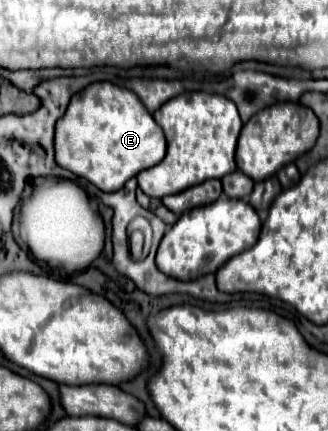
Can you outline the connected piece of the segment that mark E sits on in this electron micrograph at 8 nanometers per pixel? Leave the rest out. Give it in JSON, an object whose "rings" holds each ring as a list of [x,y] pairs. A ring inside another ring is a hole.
{"rings":[[[94,82],[72,96],[66,114],[56,122],[54,146],[56,164],[86,178],[102,192],[112,192],[164,158],[166,136],[132,90],[112,82]]]}

